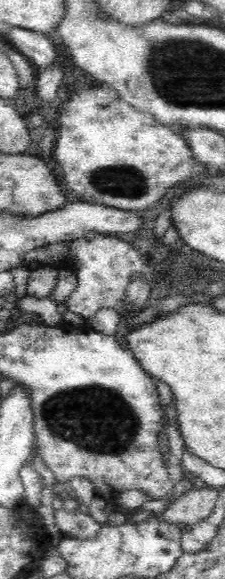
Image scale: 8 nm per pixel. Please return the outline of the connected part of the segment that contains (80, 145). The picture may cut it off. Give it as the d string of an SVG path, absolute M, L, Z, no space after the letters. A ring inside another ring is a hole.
M91 84L80 93L70 93L59 107L59 129L49 144L55 161L61 165L67 187L79 201L141 213L160 201L169 187L191 177L196 161L178 130L159 123L150 113L135 110L109 85Z

